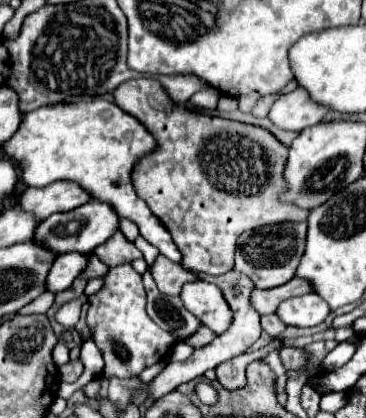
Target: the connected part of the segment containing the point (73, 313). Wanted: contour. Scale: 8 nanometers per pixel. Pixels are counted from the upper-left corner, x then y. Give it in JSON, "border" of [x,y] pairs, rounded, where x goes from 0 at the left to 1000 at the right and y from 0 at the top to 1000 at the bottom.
{"border":[[[227,703],[213,718],[191,718],[186,727],[175,727],[158,751],[153,751],[153,766],[175,780],[175,785],[202,785],[213,761],[219,761],[219,732],[232,722],[240,722],[240,708]]]}

